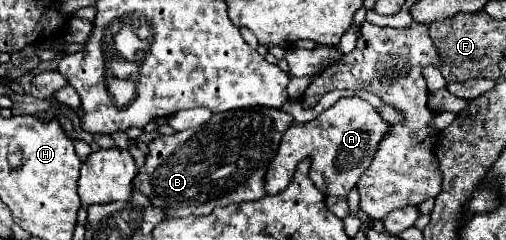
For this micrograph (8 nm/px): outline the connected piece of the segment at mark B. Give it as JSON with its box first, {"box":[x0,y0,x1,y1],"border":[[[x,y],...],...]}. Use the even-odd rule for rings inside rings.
{"box":[133,106,291,218],"border":[[[263,106],[213,114],[209,122],[197,128],[151,140],[147,160],[139,168],[133,188],[151,202],[165,202],[163,212],[167,218],[183,218],[189,214],[201,216],[211,214],[221,206],[259,200],[267,196],[267,166],[271,164],[271,158],[275,158],[281,136],[291,124],[291,114]]]}

